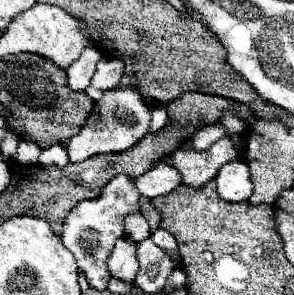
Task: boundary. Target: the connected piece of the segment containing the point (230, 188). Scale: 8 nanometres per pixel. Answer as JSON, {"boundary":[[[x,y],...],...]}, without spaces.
{"boundary":[[[235,159],[233,163],[225,163],[219,169],[215,181],[217,181],[219,195],[231,203],[247,201],[253,193],[251,173],[249,173],[249,167],[243,159]]]}

